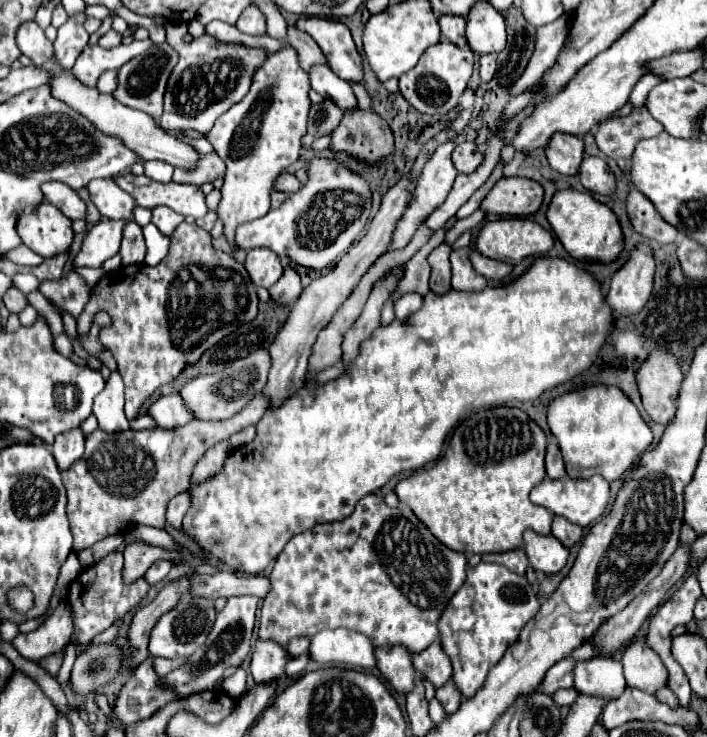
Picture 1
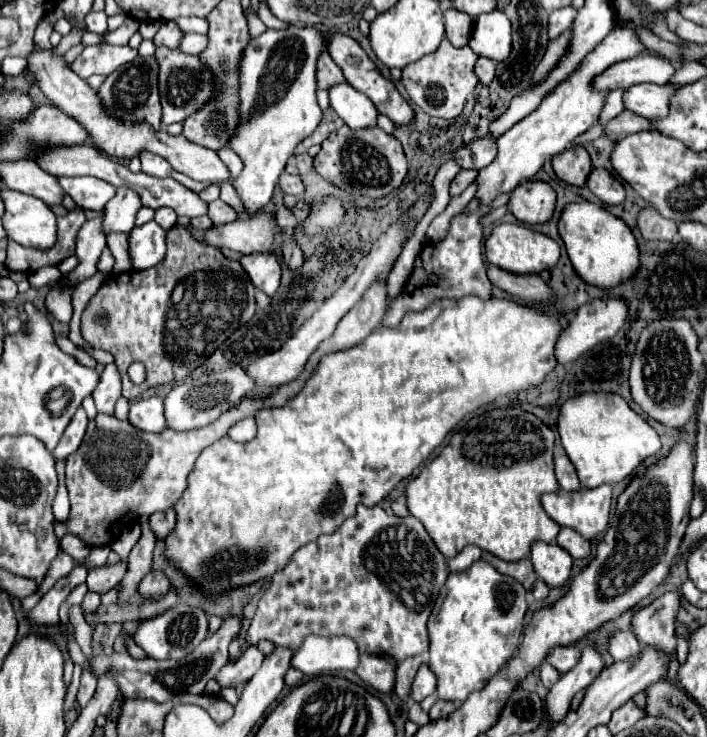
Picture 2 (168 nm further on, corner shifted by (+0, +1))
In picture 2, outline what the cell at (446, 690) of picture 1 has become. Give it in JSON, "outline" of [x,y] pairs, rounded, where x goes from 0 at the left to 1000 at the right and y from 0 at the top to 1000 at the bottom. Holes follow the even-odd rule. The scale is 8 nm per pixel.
{"outline":[[[620,948],[620,951],[611,957],[611,962],[608,962],[608,976],[617,978],[617,976],[622,976],[622,973],[628,973],[628,970],[636,970],[645,959],[648,959],[648,957],[645,957],[642,951],[622,951],[622,948]]]}

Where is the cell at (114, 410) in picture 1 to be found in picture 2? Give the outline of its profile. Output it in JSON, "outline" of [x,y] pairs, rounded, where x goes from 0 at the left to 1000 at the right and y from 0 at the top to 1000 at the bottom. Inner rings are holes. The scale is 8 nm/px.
{"outline":[[[161,493],[150,495],[147,506],[141,509],[141,520],[133,528],[130,539],[136,544],[139,560],[161,563],[161,550],[170,541],[170,506],[167,506],[167,498]]]}

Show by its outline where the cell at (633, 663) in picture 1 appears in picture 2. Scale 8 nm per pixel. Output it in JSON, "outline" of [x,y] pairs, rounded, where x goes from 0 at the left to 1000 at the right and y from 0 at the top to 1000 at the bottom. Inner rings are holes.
{"outline":[[[874,856],[866,867],[863,867],[863,875],[860,875],[860,883],[868,894],[874,897],[888,897],[894,891],[902,891],[905,889],[905,872],[900,867],[900,862],[894,856]]]}

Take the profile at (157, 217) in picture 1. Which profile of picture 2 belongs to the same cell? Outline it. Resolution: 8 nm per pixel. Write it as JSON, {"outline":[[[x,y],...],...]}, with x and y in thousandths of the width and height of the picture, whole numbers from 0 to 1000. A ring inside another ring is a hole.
{"outline":[[[226,281],[226,284],[221,284],[218,300],[221,300],[229,311],[246,308],[246,305],[249,305],[249,297],[252,297],[252,292],[249,292],[246,284],[240,284],[240,281]]]}

